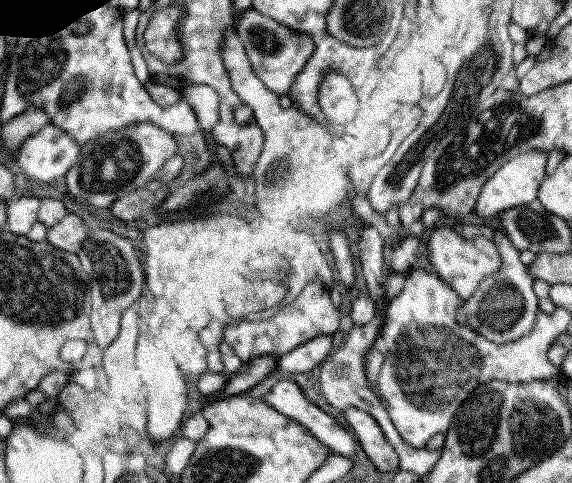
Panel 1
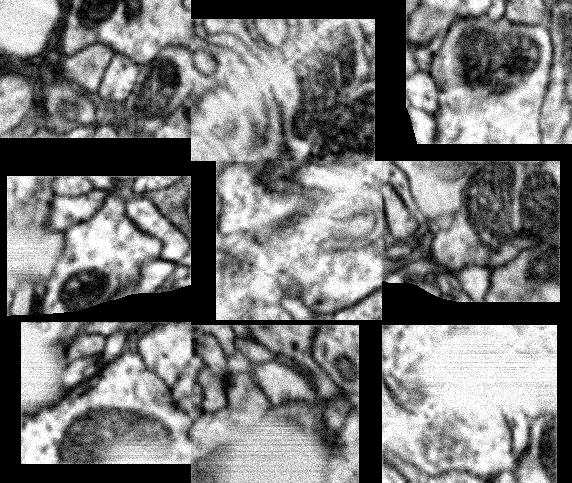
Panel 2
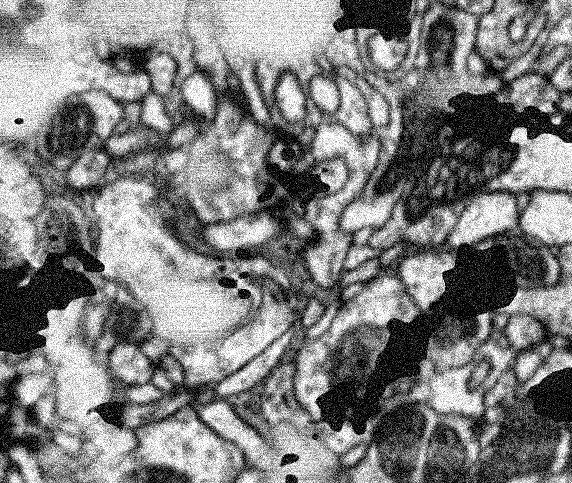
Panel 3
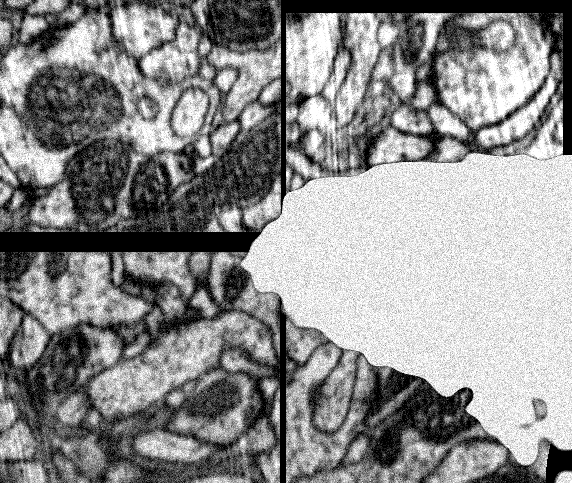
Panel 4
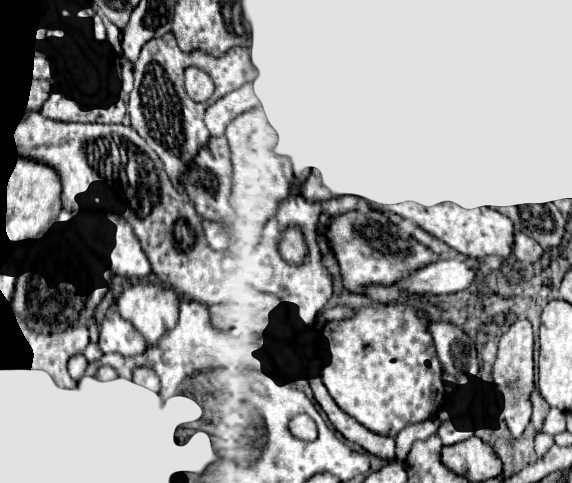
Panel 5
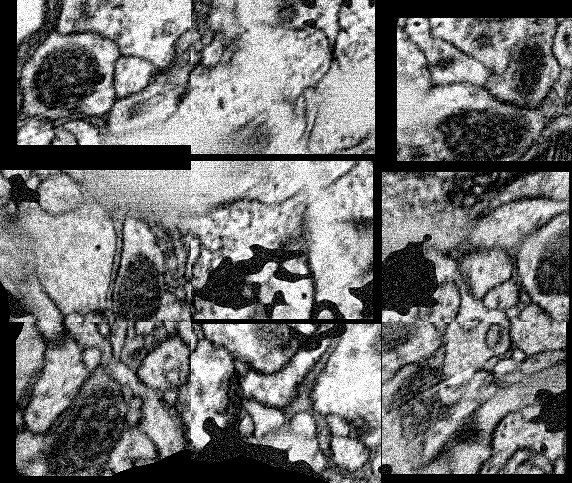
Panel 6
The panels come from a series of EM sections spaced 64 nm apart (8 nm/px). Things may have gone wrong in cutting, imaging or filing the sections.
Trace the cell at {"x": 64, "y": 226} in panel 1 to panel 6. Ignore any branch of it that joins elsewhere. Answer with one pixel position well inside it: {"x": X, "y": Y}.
{"x": 61, "y": 193}

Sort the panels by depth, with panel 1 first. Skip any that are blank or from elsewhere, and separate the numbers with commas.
1, 3, 2, 4, 5, 6

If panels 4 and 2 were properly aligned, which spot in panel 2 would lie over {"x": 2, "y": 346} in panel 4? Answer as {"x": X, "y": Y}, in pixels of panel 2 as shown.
{"x": 95, "y": 89}

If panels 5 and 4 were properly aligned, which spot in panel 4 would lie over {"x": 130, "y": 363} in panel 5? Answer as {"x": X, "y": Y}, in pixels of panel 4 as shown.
{"x": 164, "y": 80}

